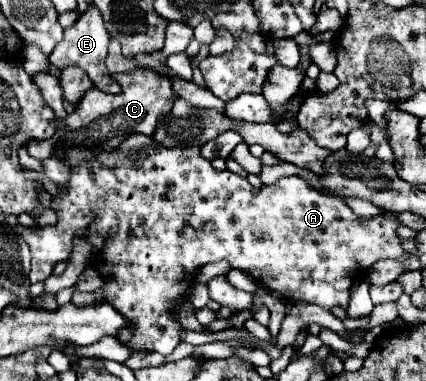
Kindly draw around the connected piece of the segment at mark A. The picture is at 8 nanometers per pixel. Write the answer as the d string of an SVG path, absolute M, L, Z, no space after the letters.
M129 135L115 151L99 153L93 161L83 163L79 167L73 167L67 185L59 185L59 197L53 199L53 209L59 215L59 221L53 227L39 227L35 231L21 229L21 227L17 229L17 235L21 235L31 249L29 281L31 283L45 281L51 275L51 269L53 269L55 263L69 259L71 239L75 235L83 235L85 239L91 239L91 245L95 247L95 255L93 255L95 257L95 267L99 271L103 271L103 277L105 277L105 287L103 289L107 293L107 303L111 303L121 315L127 315L127 319L131 319L131 323L135 323L135 351L157 351L161 355L171 355L173 349L181 343L183 325L179 323L179 319L175 315L175 305L189 291L189 287L193 283L193 271L201 269L205 263L227 259L233 269L241 269L241 271L249 273L261 287L277 293L279 297L283 297L289 303L305 301L305 303L315 303L323 309L331 309L333 305L347 307L349 289L351 289L353 281L359 279L361 275L365 275L365 269L369 269L373 263L377 263L381 259L401 259L405 255L403 237L397 233L397 229L403 223L393 215L375 215L371 219L363 219L363 217L357 219L355 211L345 201L341 201L339 197L323 195L323 193L311 189L309 183L305 183L305 179L301 179L301 177L285 177L285 179L279 179L273 185L263 185L257 193L253 193L253 189L251 189L251 185L245 177L239 177L231 171L215 171L211 167L211 161L207 161L199 155L199 147L167 149L167 147L161 147L157 141L153 141L147 135Z

